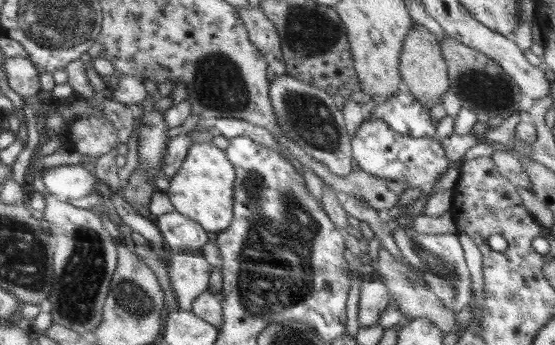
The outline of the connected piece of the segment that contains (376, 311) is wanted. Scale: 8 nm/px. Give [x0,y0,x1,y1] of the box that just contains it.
[358,271,392,328]

